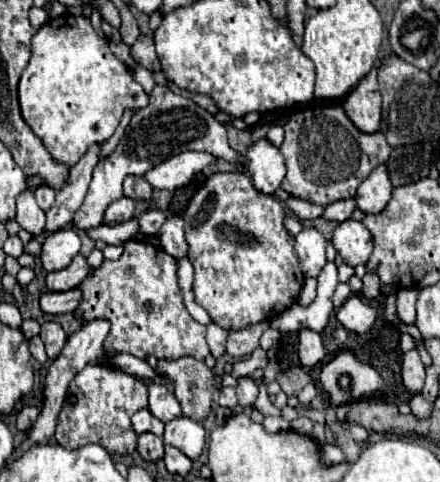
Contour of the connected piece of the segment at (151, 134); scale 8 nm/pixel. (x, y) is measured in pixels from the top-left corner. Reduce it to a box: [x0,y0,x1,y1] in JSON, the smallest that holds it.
[74,85,245,231]

